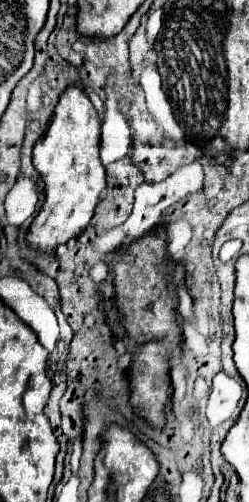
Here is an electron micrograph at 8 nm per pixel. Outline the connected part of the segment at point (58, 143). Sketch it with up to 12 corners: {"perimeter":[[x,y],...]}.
{"perimeter":[[69,87],[33,147],[39,253],[83,233],[101,191],[101,117]]}

